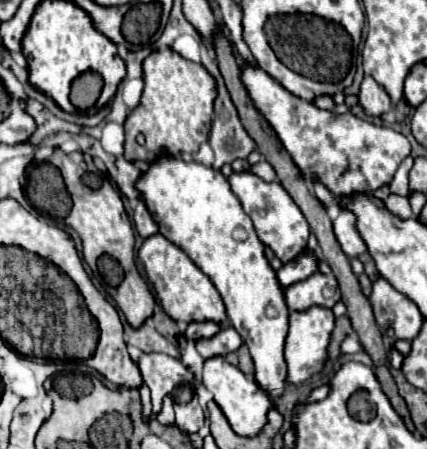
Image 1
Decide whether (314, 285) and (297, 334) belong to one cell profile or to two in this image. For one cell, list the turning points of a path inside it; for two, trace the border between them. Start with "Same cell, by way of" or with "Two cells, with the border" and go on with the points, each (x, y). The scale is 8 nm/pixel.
Two cells, with the border (289, 312), (305, 311), (313, 306), (327, 307), (328, 309), (332, 309)

